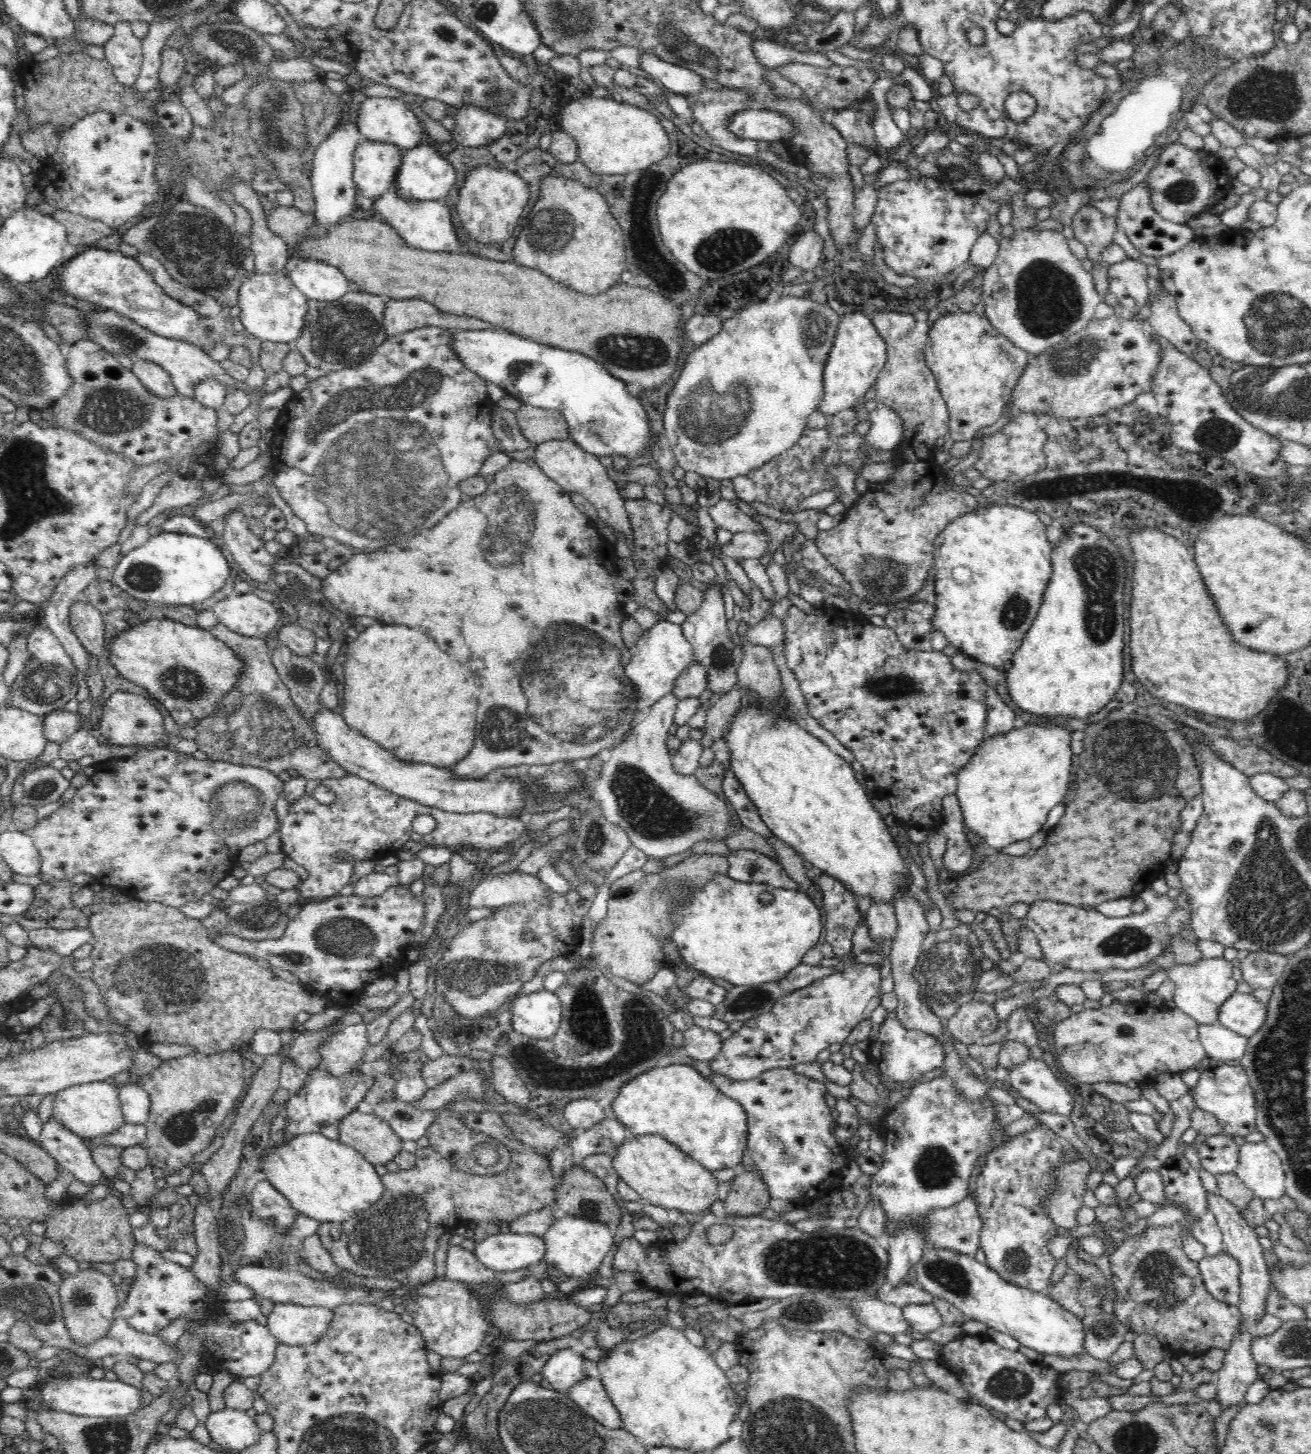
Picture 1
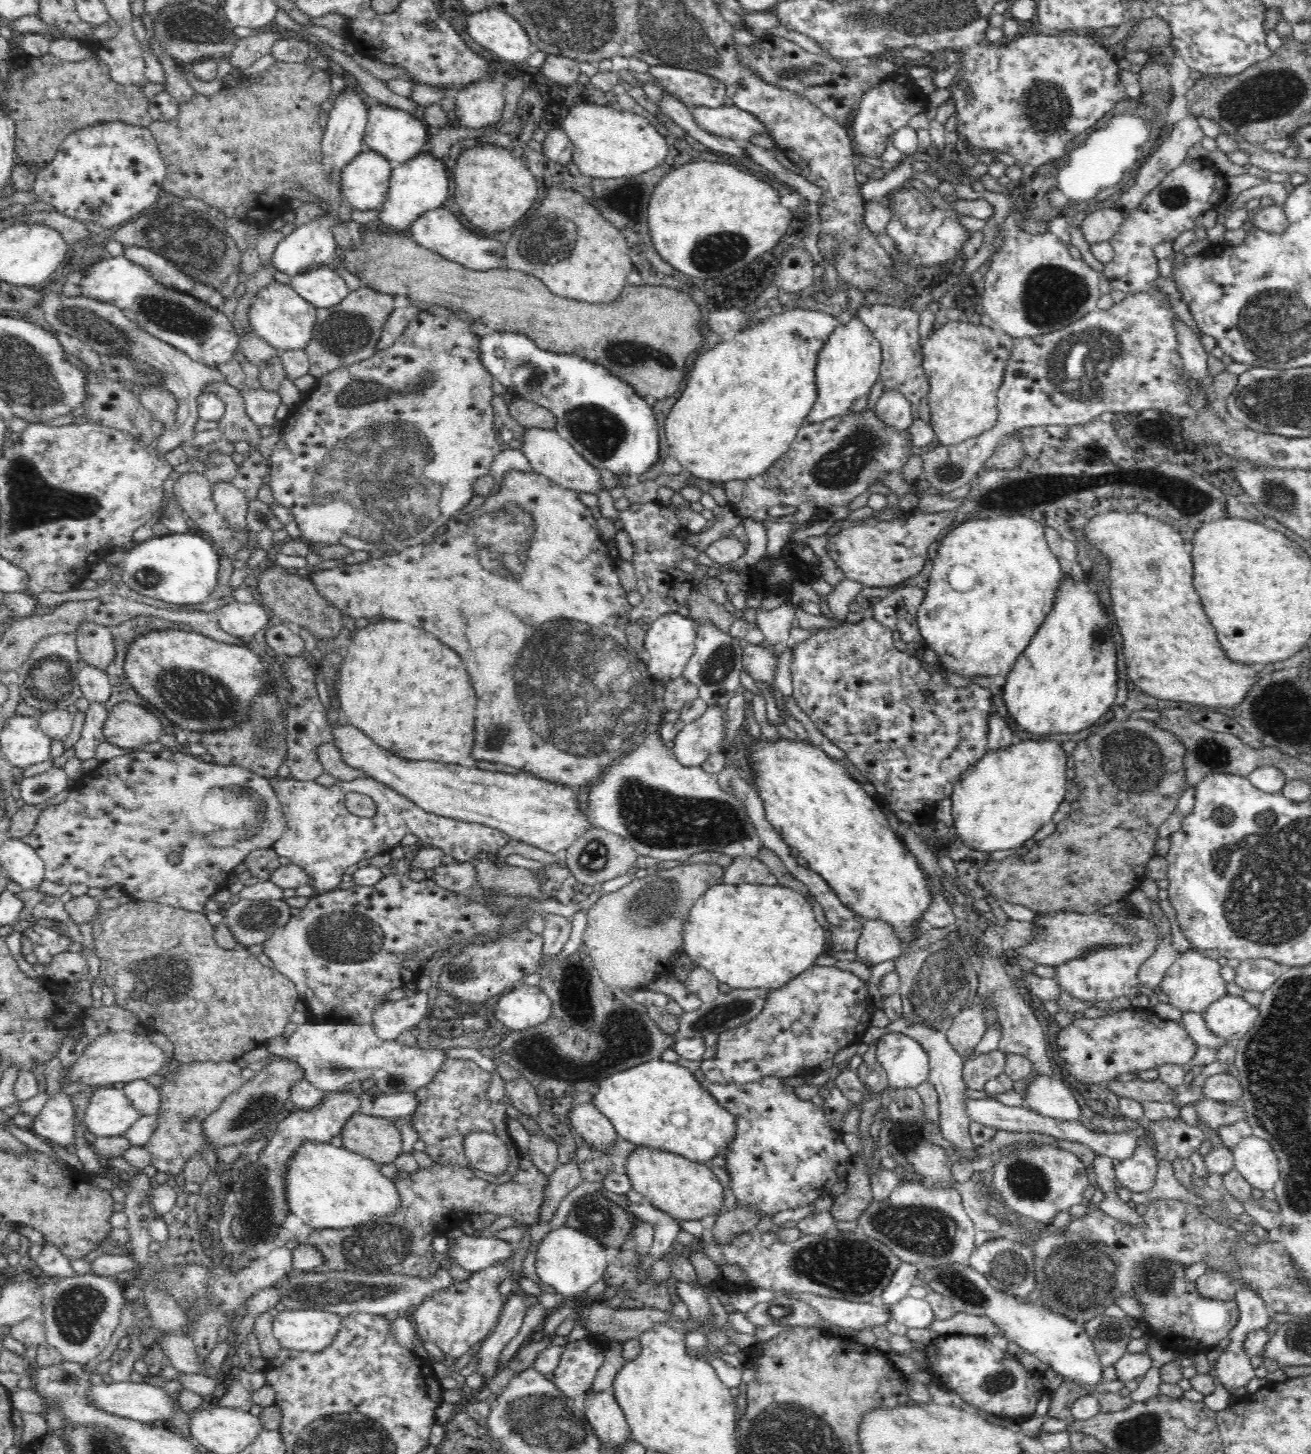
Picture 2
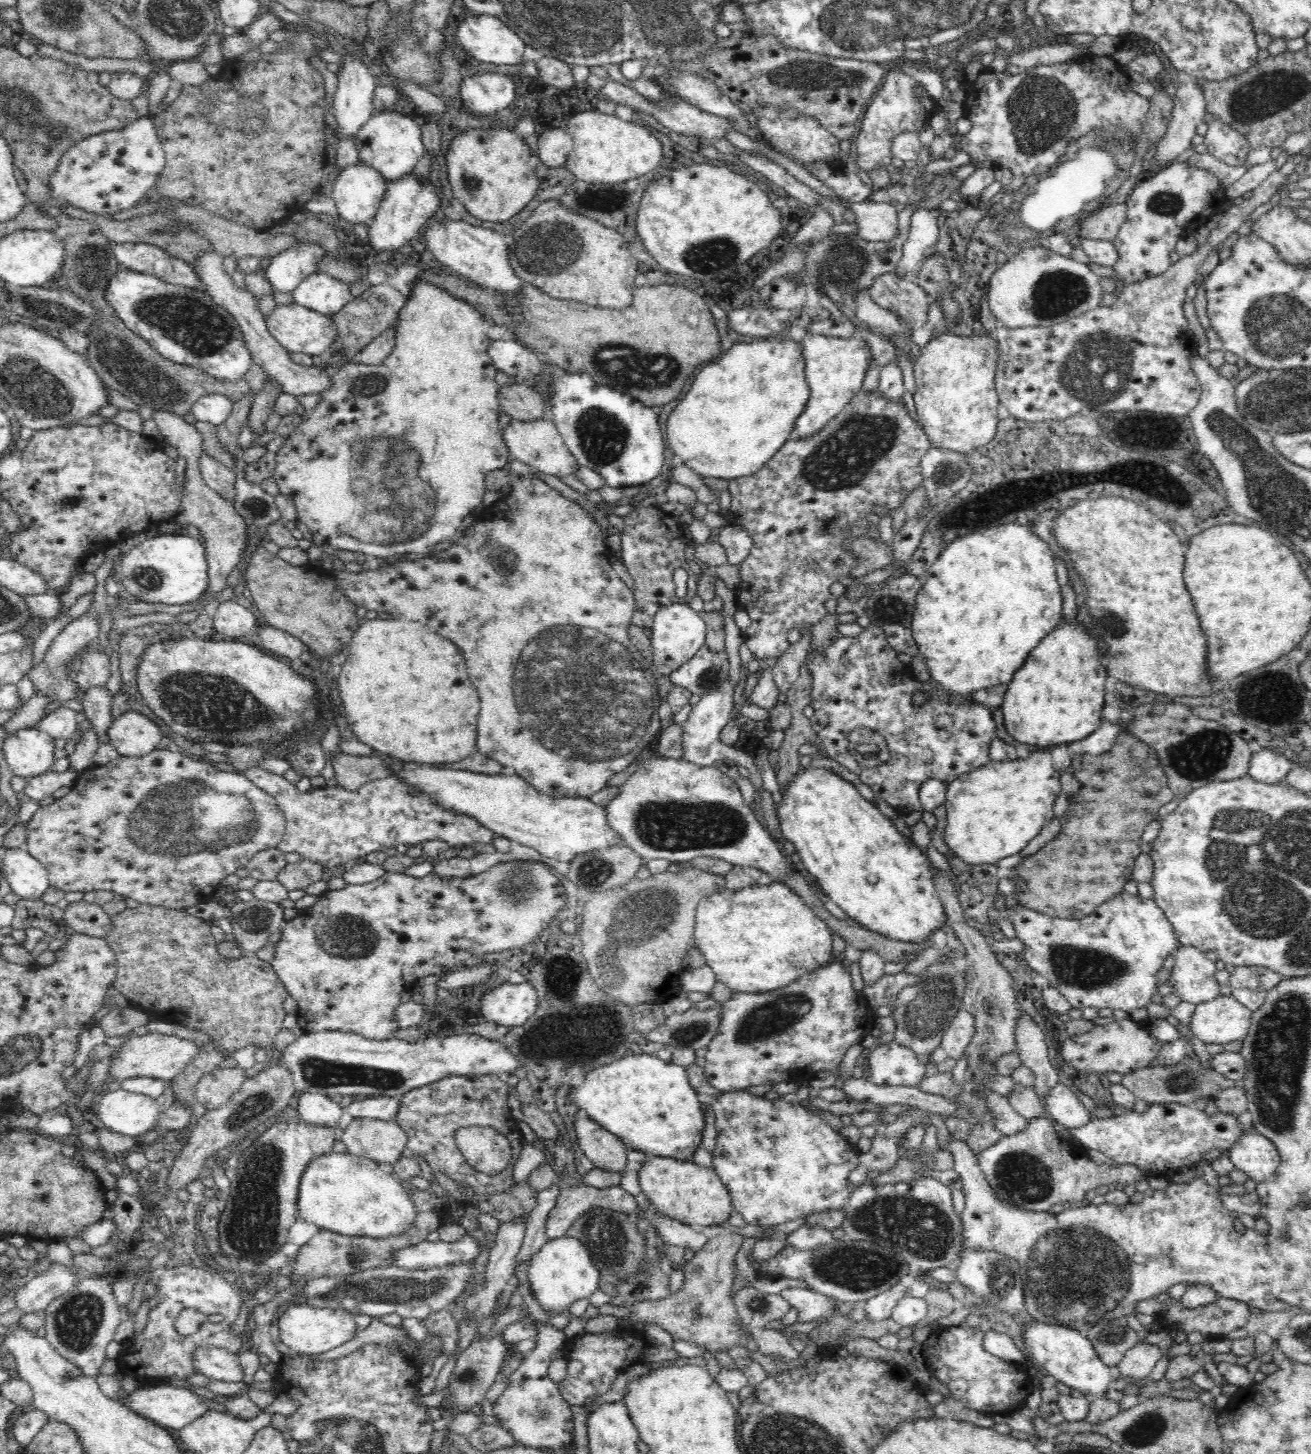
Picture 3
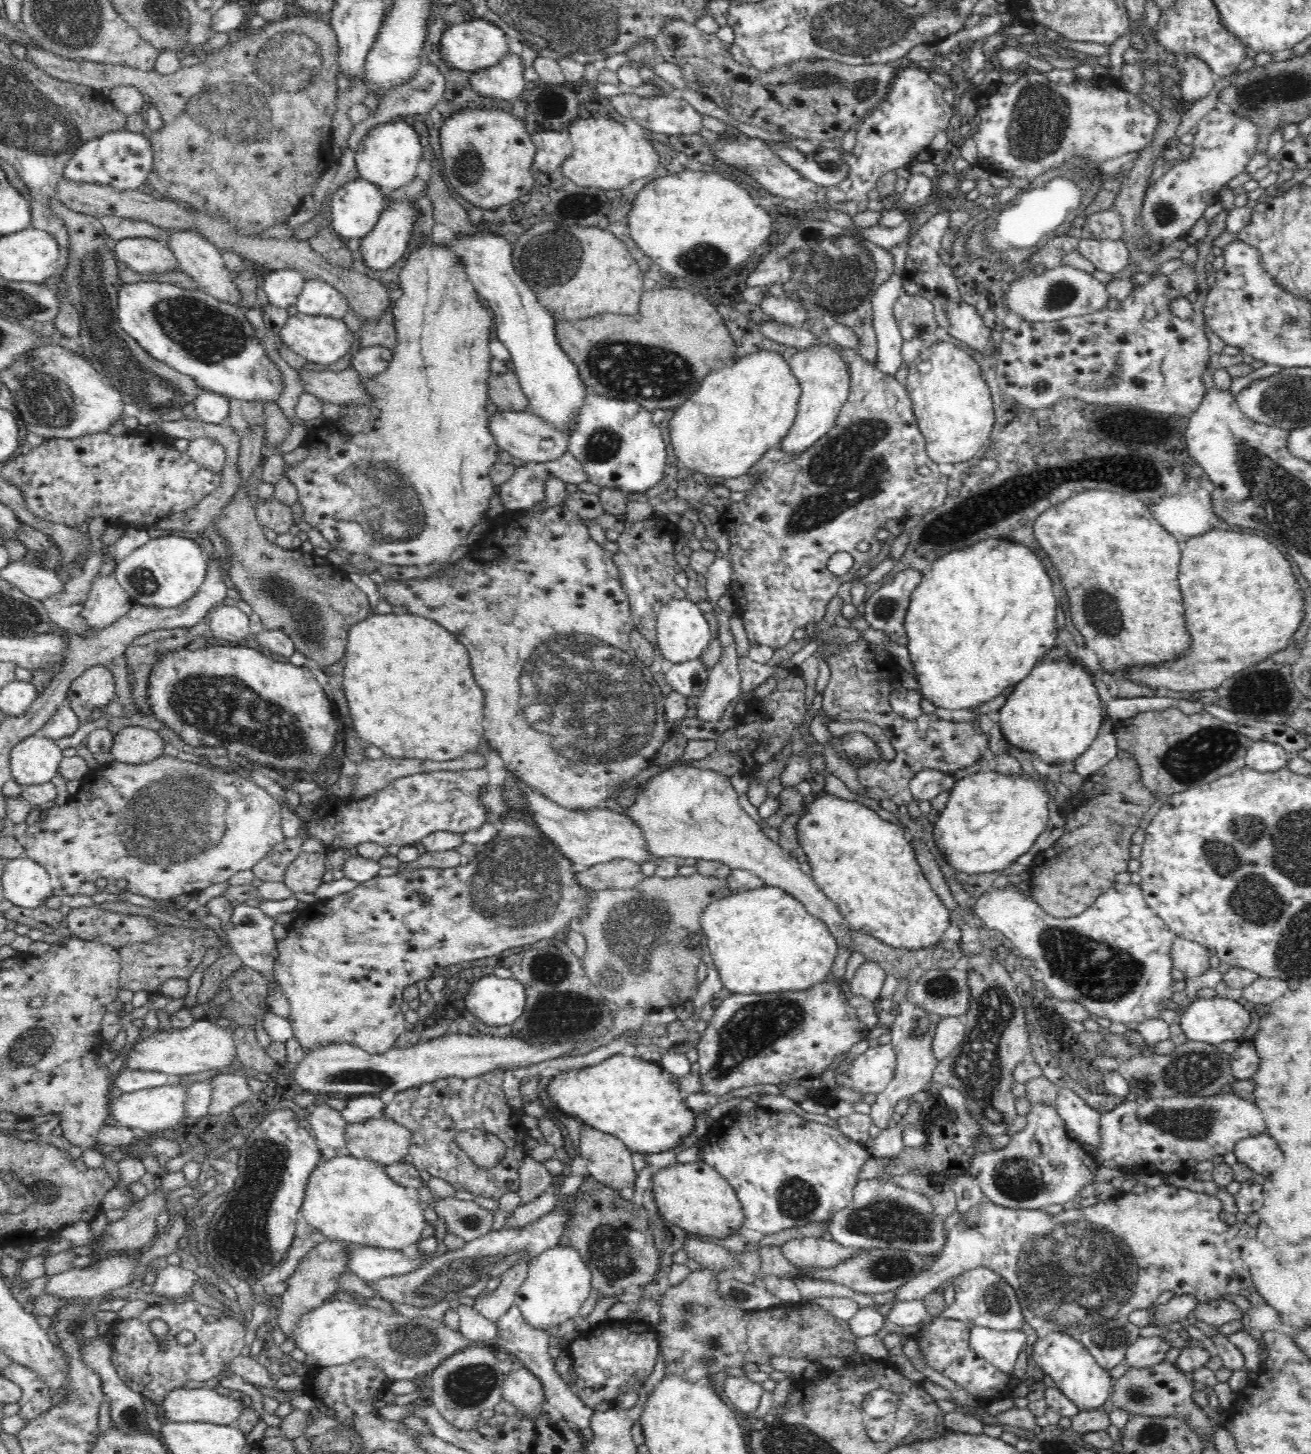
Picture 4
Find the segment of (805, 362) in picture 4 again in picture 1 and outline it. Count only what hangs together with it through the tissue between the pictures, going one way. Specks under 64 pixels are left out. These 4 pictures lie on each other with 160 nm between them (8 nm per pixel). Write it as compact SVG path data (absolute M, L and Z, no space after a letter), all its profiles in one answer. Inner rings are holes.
M847 312L841 316L837 333L823 372L824 396L818 405L822 414L830 417L852 408L858 399L874 386L887 361L887 344L876 330L869 315Z

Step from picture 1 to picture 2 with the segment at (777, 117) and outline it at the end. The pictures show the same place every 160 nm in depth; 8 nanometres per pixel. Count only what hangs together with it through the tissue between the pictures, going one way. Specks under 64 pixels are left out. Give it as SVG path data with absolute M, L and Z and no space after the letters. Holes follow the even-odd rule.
M724 105L720 108L697 106L689 109L694 115L696 124L714 135L746 142L757 134L766 133L762 121L734 105Z

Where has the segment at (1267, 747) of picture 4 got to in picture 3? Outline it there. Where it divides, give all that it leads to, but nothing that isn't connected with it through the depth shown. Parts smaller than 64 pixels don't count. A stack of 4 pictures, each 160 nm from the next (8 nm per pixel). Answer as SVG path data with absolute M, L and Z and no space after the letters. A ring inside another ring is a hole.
M1263 748L1253 754L1248 773L1258 783L1274 784L1286 779L1292 767L1294 767L1293 762L1283 754Z

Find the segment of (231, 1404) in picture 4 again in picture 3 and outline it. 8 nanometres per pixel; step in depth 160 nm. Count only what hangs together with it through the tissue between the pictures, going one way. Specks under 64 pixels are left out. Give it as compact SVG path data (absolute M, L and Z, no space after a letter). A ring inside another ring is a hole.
M160 1384L156 1387L138 1387L131 1395L120 1395L120 1400L124 1406L136 1412L146 1419L154 1421L162 1428L171 1431L178 1431L185 1428L187 1424L194 1422L198 1417L210 1412L210 1408L204 1403L204 1397L186 1389L173 1385Z

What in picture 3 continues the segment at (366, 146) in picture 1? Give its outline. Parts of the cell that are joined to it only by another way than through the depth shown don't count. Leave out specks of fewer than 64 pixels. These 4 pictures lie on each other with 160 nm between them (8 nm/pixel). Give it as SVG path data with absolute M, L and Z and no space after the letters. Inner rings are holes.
M359 161L341 170L330 194L340 221L364 224L372 220L386 194L388 182L371 166Z

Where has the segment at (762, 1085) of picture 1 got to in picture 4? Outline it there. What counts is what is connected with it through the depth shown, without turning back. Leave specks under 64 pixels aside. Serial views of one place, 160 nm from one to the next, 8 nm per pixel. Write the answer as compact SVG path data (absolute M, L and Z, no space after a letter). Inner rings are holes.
M759 1106L743 1113L735 1111L733 1114L724 1116L720 1122L718 1120L716 1133L708 1134L708 1140L710 1140L710 1152L703 1152L703 1161L714 1167L736 1191L736 1196L740 1199L742 1211L744 1211L744 1226L747 1229L760 1232L762 1235L772 1235L784 1230L808 1226L808 1224L826 1224L826 1221L829 1221L836 1212L852 1202L853 1190L859 1181L856 1175L871 1157L863 1144L850 1140L836 1128L806 1120L793 1111L764 1109Z

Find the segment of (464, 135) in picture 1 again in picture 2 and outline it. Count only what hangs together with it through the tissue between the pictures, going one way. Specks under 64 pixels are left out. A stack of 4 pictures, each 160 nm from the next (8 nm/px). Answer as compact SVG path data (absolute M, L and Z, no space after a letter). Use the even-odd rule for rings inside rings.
M494 78L458 89L455 114L462 127L478 130L496 124L504 110L504 84Z

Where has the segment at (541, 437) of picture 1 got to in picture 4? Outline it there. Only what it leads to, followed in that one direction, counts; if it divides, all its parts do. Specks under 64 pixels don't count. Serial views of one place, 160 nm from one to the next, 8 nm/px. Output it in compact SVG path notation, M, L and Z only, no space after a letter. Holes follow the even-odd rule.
M509 370L505 374L492 371L487 385L491 409L500 411L530 410L529 400L521 389L516 373Z

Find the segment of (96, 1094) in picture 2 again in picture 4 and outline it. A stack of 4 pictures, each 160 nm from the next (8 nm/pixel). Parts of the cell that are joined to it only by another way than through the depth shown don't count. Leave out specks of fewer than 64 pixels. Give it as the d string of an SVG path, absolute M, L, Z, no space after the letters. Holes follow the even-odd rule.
M178 1080L175 1083L170 1081L158 1088L124 1093L119 1098L111 1098L109 1119L116 1120L116 1126L140 1128L152 1135L161 1131L171 1132L172 1126L183 1120L187 1095L187 1088L178 1084Z

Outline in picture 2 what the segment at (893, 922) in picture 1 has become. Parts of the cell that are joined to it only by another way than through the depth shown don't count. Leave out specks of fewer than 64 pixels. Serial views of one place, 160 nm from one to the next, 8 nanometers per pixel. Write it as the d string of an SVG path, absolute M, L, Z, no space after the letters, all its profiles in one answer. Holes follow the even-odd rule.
M862 920L863 929L855 950L857 959L872 967L902 956L902 946L894 930L885 920Z

